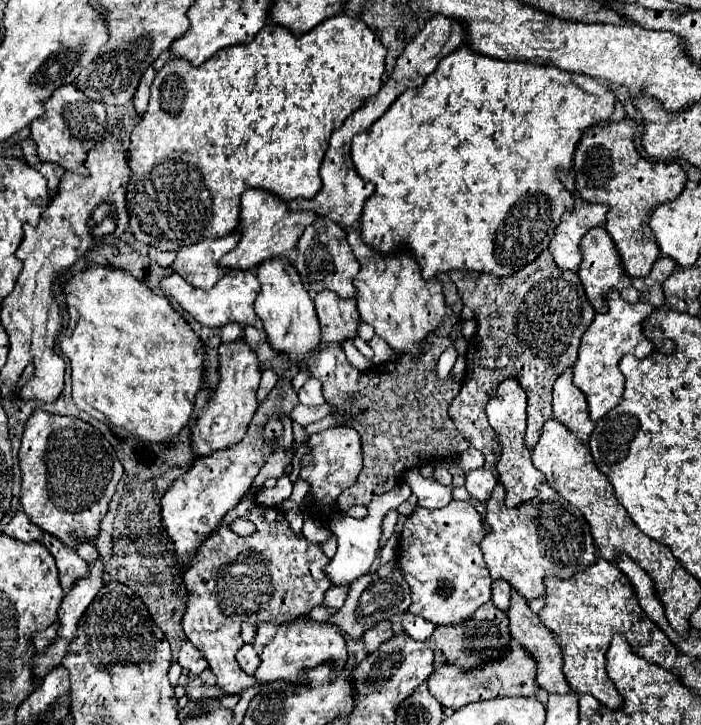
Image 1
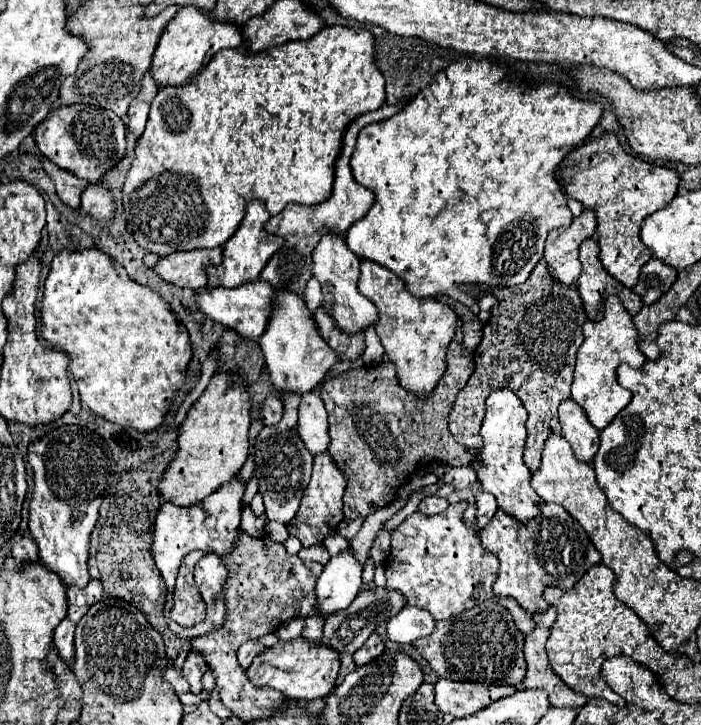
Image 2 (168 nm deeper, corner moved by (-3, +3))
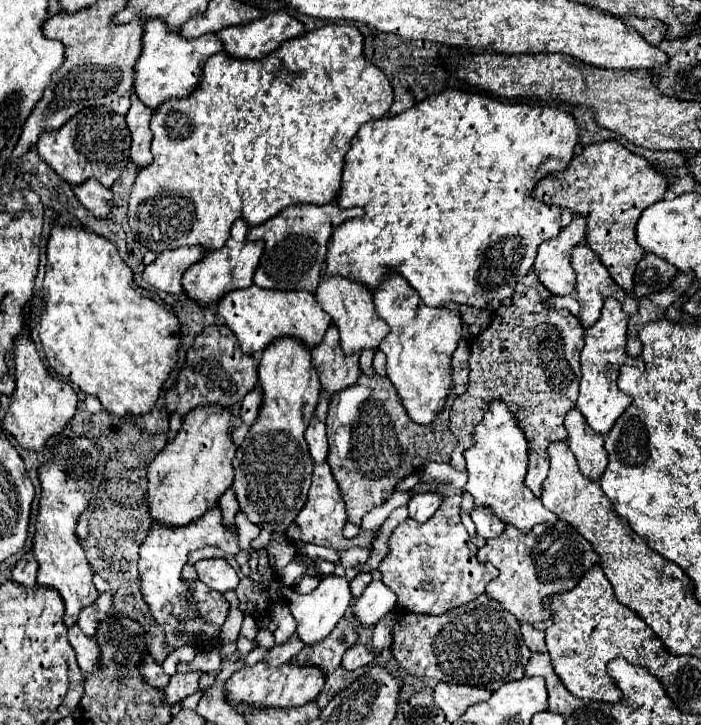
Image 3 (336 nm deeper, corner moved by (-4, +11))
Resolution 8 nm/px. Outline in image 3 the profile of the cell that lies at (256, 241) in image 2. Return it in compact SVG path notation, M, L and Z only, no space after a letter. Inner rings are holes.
M236 220L232 224L230 238L220 250L214 250L204 256L204 260L196 262L194 266L188 268L188 272L182 276L182 288L190 300L194 300L200 306L216 306L220 298L224 298L232 290L240 288L250 288L252 286L252 276L254 268L258 266L258 260L262 256L262 242L246 244L246 232L248 224L242 220Z

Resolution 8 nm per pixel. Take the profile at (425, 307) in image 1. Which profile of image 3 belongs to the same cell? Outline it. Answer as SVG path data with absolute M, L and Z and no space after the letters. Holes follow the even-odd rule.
M390 274L374 292L374 304L378 316L390 326L390 336L380 344L386 354L386 376L394 384L406 414L416 424L430 424L444 410L452 392L452 354L462 338L460 314L426 306L410 284L396 274Z

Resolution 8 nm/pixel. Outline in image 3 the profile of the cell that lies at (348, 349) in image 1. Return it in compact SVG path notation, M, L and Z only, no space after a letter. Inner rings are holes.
M292 338L274 340L266 352L262 352L260 366L258 366L258 382L262 388L262 406L258 412L256 422L250 426L250 432L246 434L246 440L238 446L238 452L232 460L234 466L234 492L236 500L240 504L240 512L258 528L266 528L270 534L282 532L286 534L288 526L294 522L298 512L304 508L308 500L308 488L312 478L314 462L308 454L308 444L304 440L304 432L314 416L318 396L320 396L320 384L318 376L314 372L314 366L310 366L310 350Z

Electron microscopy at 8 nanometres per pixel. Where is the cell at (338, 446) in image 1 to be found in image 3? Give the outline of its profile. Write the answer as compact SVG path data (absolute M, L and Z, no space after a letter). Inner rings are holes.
M316 464L314 474L312 474L312 486L310 486L310 492L308 492L308 502L300 510L300 514L296 516L294 524L290 524L288 540L290 542L298 542L298 540L310 542L310 544L318 544L318 546L326 546L326 548L334 548L334 550L348 550L348 548L354 548L354 546L360 548L372 546L374 532L360 531L354 539L346 540L342 536L344 524L346 524L346 512L344 512L344 500L342 500L340 490L338 490L338 482L334 480L328 464Z

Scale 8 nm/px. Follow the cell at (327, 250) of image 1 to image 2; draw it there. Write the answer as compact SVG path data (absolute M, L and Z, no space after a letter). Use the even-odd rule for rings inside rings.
M323 234L319 244L313 250L313 276L321 282L323 288L323 306L331 310L337 326L345 332L357 332L365 330L367 326L375 324L377 320L377 306L365 298L357 290L359 280L359 258L349 250L345 238L337 234Z

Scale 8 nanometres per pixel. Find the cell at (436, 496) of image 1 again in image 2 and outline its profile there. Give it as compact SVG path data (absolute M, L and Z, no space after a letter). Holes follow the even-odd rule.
M429 496L429 498L423 498L423 502L419 504L419 510L423 510L425 514L441 514L447 506L449 506L447 498Z

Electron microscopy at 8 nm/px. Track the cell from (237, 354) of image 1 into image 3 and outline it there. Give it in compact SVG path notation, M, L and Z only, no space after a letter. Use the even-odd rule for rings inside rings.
M198 408L198 412L190 412L190 416L186 416L186 420L182 422L182 428L178 432L178 436L164 446L164 450L150 462L148 466L148 510L150 510L150 518L152 522L158 522L162 526L168 526L168 528L180 528L180 526L186 526L194 520L198 520L204 512L208 512L210 508L218 506L218 500L220 496L230 488L232 480L234 480L234 470L230 468L230 460L234 458L234 452L236 452L236 444L230 440L230 412L218 412L218 408Z

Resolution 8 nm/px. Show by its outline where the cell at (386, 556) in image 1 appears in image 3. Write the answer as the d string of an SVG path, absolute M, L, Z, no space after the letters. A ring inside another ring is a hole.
M370 582L362 596L354 602L352 614L360 626L372 628L394 608L396 608L394 592L390 592L384 582Z

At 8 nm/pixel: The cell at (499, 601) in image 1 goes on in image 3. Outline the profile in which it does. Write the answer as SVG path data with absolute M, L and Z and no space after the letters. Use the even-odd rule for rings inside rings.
M522 624L522 638L526 642L526 646L530 648L530 652L546 652L546 644L544 644L544 632L536 630L530 624Z

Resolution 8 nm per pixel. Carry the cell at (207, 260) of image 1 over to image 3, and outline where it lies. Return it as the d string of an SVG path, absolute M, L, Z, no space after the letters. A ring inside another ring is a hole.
M182 246L176 250L166 250L158 254L158 258L144 268L144 280L156 290L164 290L168 294L180 294L180 278L182 274L204 258L204 248L200 246Z

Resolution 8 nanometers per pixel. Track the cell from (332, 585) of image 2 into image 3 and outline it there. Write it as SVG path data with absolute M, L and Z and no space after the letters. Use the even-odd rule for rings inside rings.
M324 576L318 584L316 590L312 590L310 594L296 594L294 590L290 590L288 594L288 600L290 600L290 610L298 622L298 628L296 628L296 636L306 644L306 646L312 646L312 644L318 644L320 640L324 640L338 624L338 620L344 616L346 608L350 606L350 600L352 600L352 594L350 594L350 584L346 578L340 578L340 576Z

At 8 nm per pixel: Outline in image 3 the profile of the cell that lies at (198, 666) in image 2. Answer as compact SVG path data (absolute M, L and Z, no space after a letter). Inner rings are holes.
M186 672L186 674L174 674L170 678L170 684L164 688L164 700L166 704L176 704L182 702L186 696L194 694L198 690L198 680L200 672Z

